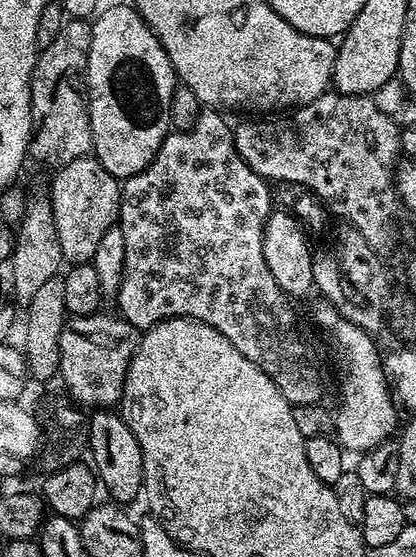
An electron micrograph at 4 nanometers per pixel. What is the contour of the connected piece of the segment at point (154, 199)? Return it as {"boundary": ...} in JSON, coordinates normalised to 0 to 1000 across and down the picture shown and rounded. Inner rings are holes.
{"boundary":[[[524,196],[478,197],[471,217],[450,235],[411,233],[385,260],[375,282],[365,282],[361,294],[337,311],[300,321],[291,330],[293,364],[284,370],[284,400],[298,418],[298,483],[293,485],[293,508],[284,515],[279,531],[286,551],[281,557],[291,571],[305,573],[334,591],[358,591],[389,580],[397,573],[466,573],[474,580],[500,583],[519,591],[519,598],[548,605],[548,612],[558,612],[558,619],[567,619],[567,627],[577,627],[577,634],[587,634],[587,641],[596,641],[596,648],[606,648],[615,662],[644,670],[663,698],[683,706],[683,713],[700,727],[719,731],[743,724],[774,724],[779,716],[774,700],[784,695],[784,659],[774,654],[774,630],[755,618],[752,605],[726,589],[726,580],[716,575],[716,558],[697,546],[704,544],[700,531],[685,530],[673,512],[663,512],[663,497],[654,497],[644,483],[644,469],[635,469],[635,411],[654,377],[651,330],[627,321],[582,287],[563,259],[555,223],[543,223],[541,212],[546,214],[546,208]]]}

